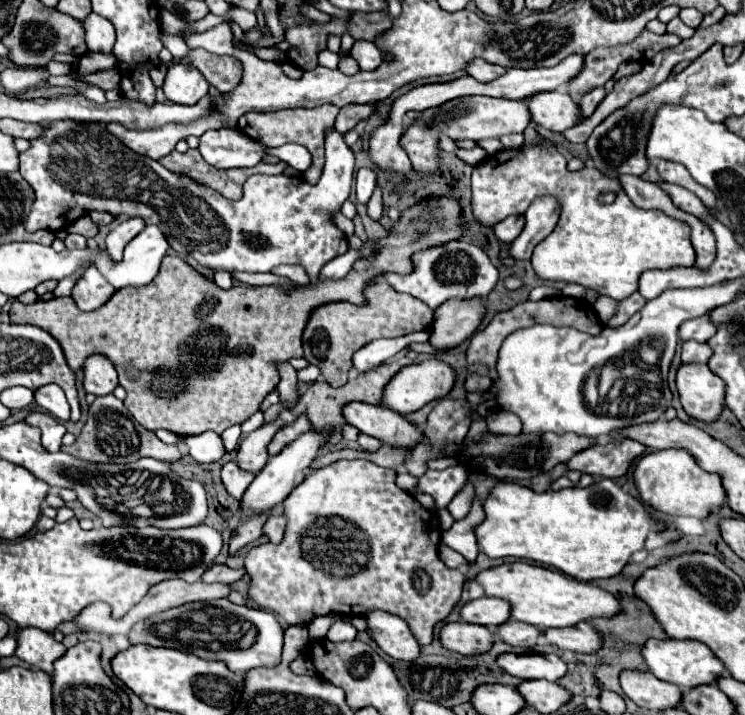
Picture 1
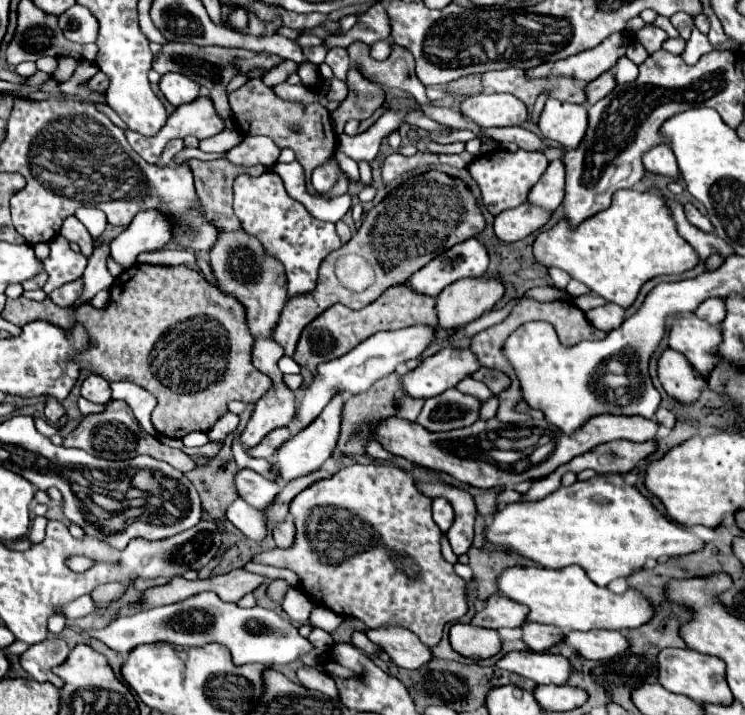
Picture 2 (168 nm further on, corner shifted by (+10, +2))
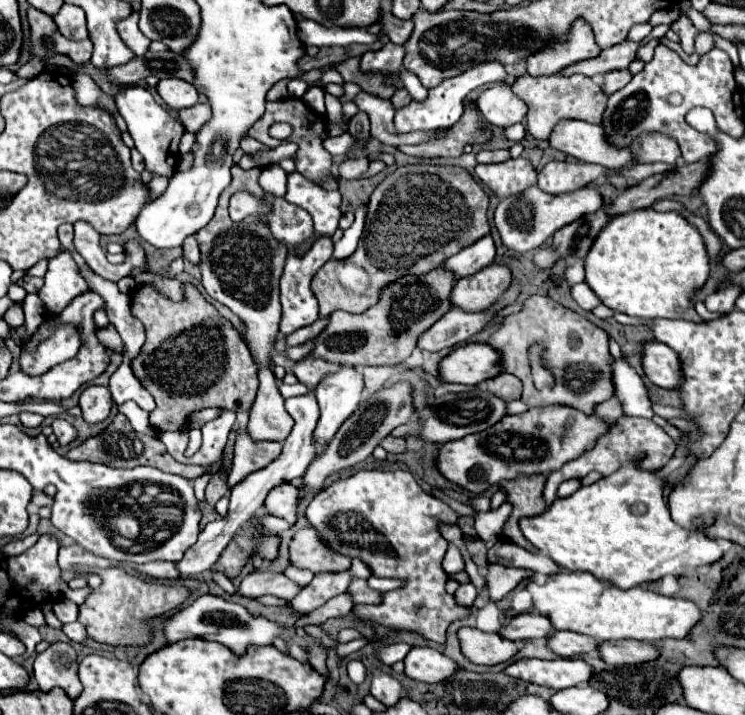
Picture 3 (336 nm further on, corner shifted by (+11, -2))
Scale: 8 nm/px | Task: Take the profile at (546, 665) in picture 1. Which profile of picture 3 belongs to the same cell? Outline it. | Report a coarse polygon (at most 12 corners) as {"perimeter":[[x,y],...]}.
{"perimeter":[[520,659],[510,677],[550,689],[582,685],[582,659]]}

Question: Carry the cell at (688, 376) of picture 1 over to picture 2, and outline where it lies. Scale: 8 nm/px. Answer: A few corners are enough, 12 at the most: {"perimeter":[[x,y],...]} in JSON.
{"perimeter":[[659,355],[659,383],[673,399],[693,403],[705,381],[685,355]]}

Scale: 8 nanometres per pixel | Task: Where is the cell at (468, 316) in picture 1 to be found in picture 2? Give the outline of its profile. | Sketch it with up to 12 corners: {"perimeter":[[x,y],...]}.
{"perimeter":[[467,277],[437,295],[439,327],[479,319],[503,297],[499,277]]}

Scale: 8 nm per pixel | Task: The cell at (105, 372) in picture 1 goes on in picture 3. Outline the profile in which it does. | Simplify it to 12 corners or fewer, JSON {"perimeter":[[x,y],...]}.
{"perimeter":[[90,385],[80,395],[82,417],[104,421],[112,407],[110,391]]}

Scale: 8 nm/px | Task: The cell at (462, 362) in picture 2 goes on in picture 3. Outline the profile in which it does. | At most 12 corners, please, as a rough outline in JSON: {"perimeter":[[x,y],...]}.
{"perimeter":[[468,343],[438,363],[440,383],[478,385],[496,377],[500,357]]}

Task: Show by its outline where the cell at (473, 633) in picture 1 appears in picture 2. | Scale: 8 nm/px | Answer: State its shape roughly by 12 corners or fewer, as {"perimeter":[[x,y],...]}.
{"perimeter":[[453,623],[449,641],[457,653],[475,661],[501,651],[497,631]]}

